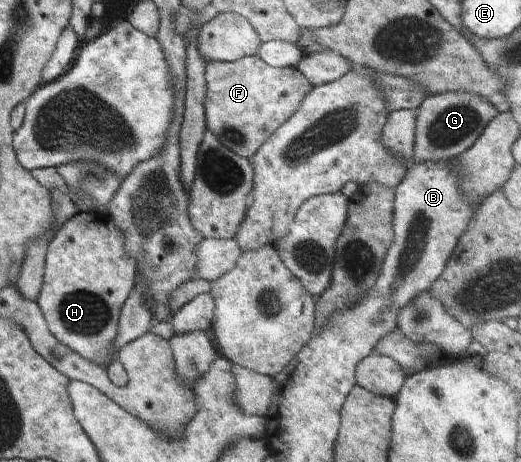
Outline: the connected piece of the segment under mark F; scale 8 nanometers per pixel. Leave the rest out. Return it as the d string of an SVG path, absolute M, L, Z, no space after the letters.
M257 55L233 62L207 62L205 80L207 129L224 147L244 159L250 159L314 89L297 66L272 67Z

